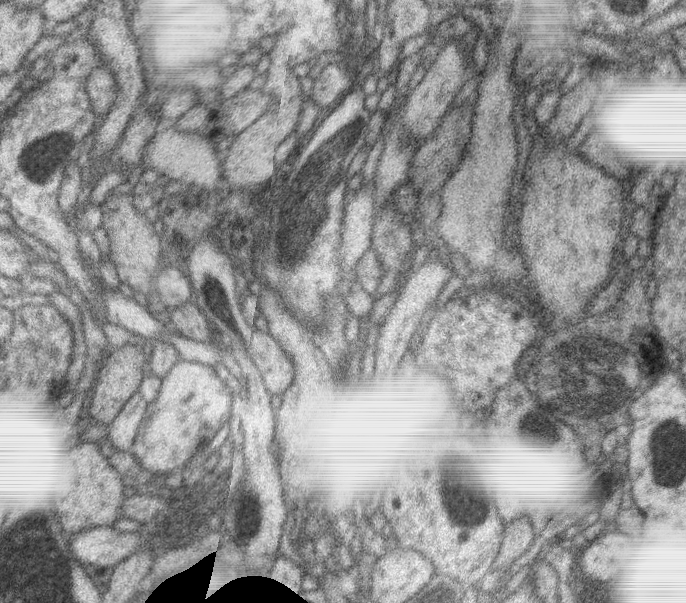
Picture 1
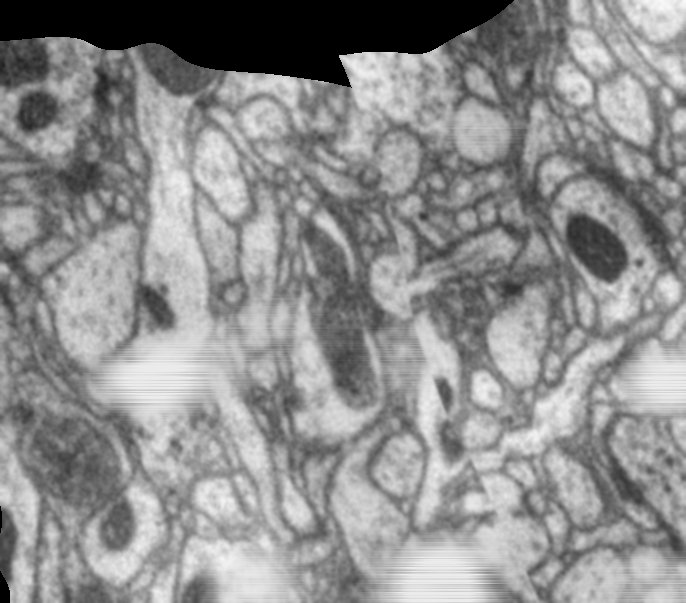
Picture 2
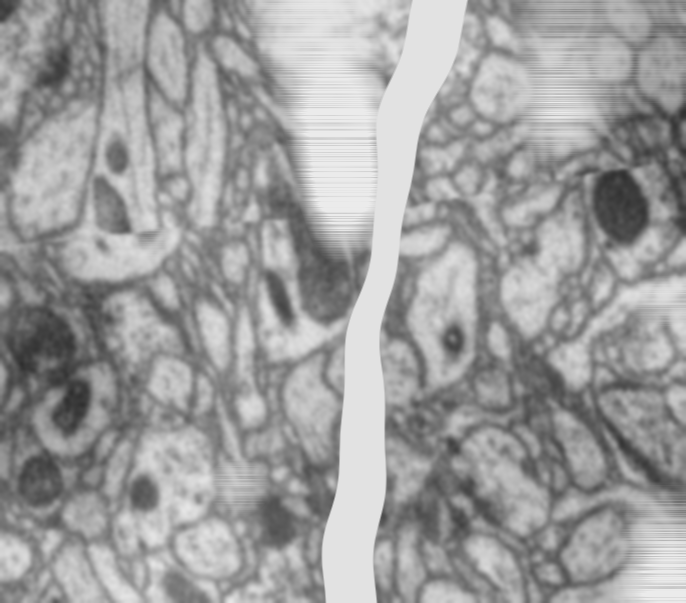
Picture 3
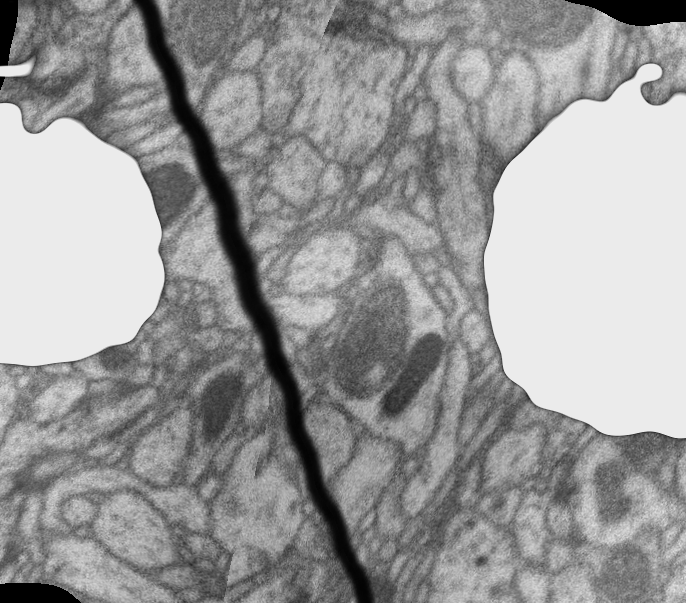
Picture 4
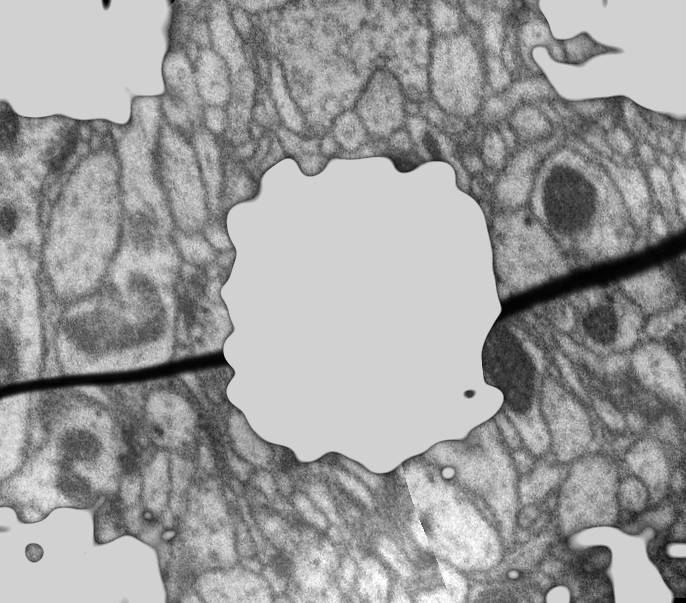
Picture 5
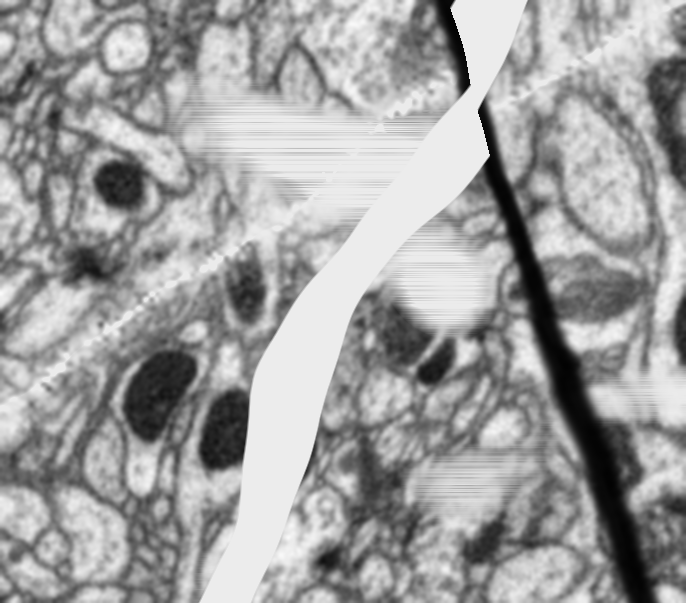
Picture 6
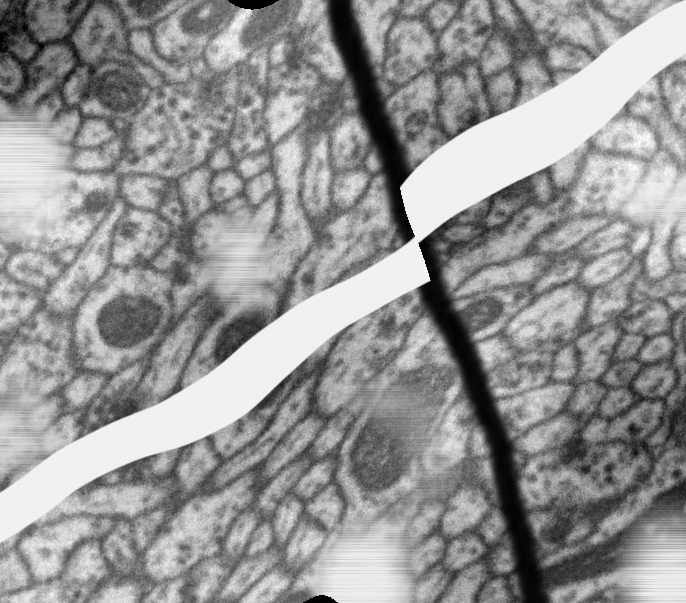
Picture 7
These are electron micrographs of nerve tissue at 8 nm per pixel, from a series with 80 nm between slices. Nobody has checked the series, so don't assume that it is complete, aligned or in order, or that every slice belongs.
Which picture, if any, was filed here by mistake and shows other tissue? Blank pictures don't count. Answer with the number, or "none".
7

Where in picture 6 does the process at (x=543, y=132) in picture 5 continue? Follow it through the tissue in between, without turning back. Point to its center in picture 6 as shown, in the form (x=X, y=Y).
(x=150, y=114)

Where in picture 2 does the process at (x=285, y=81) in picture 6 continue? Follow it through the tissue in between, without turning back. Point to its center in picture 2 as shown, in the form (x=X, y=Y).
(x=394, y=168)

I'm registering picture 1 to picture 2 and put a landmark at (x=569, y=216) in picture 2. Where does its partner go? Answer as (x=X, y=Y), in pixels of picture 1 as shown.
(x=78, y=123)

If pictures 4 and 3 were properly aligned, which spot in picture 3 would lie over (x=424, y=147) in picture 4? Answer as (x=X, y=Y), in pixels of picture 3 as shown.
(x=229, y=74)

